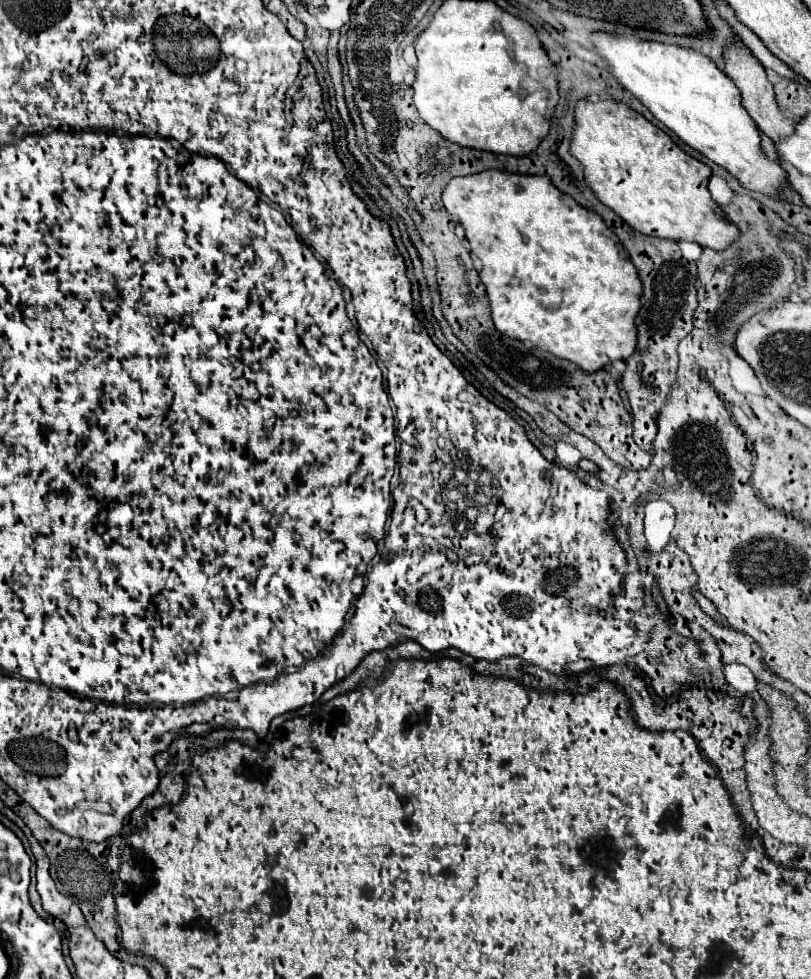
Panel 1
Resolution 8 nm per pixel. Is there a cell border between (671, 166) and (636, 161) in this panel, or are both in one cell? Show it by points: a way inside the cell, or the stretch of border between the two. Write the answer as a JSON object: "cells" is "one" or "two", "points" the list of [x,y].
{"cells":"one","points":[[654,165]]}

